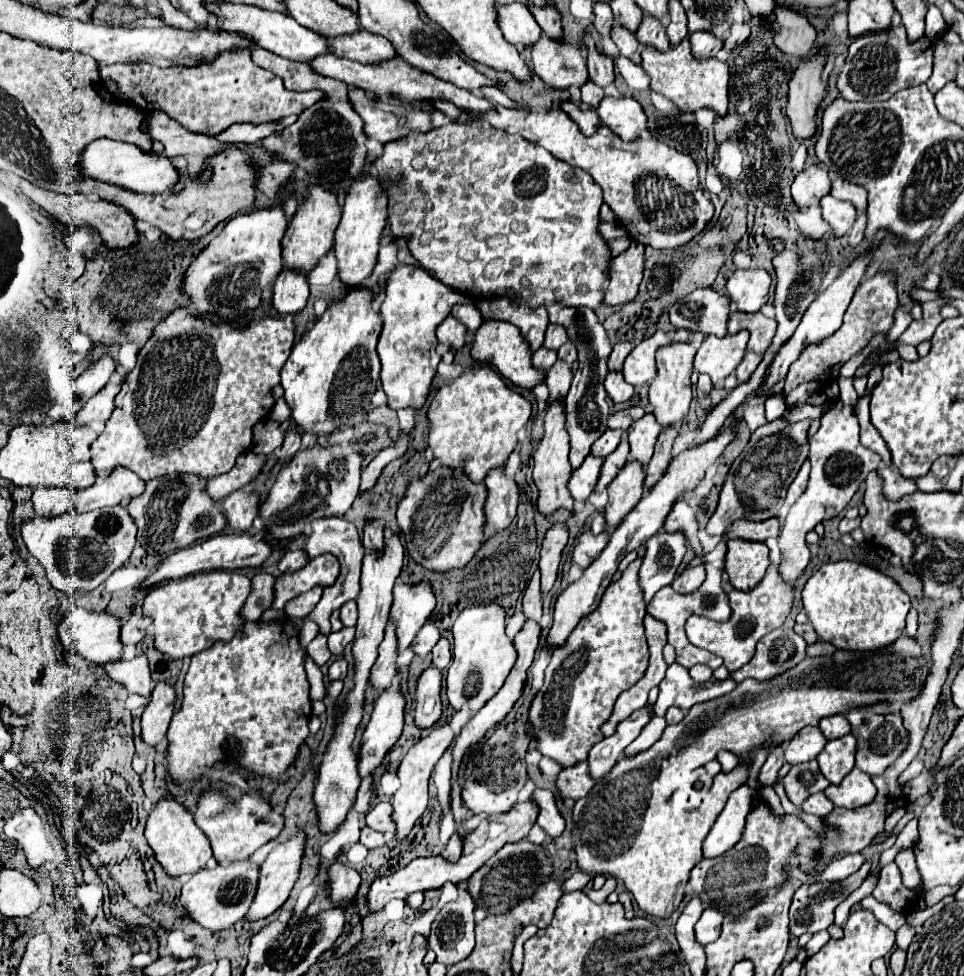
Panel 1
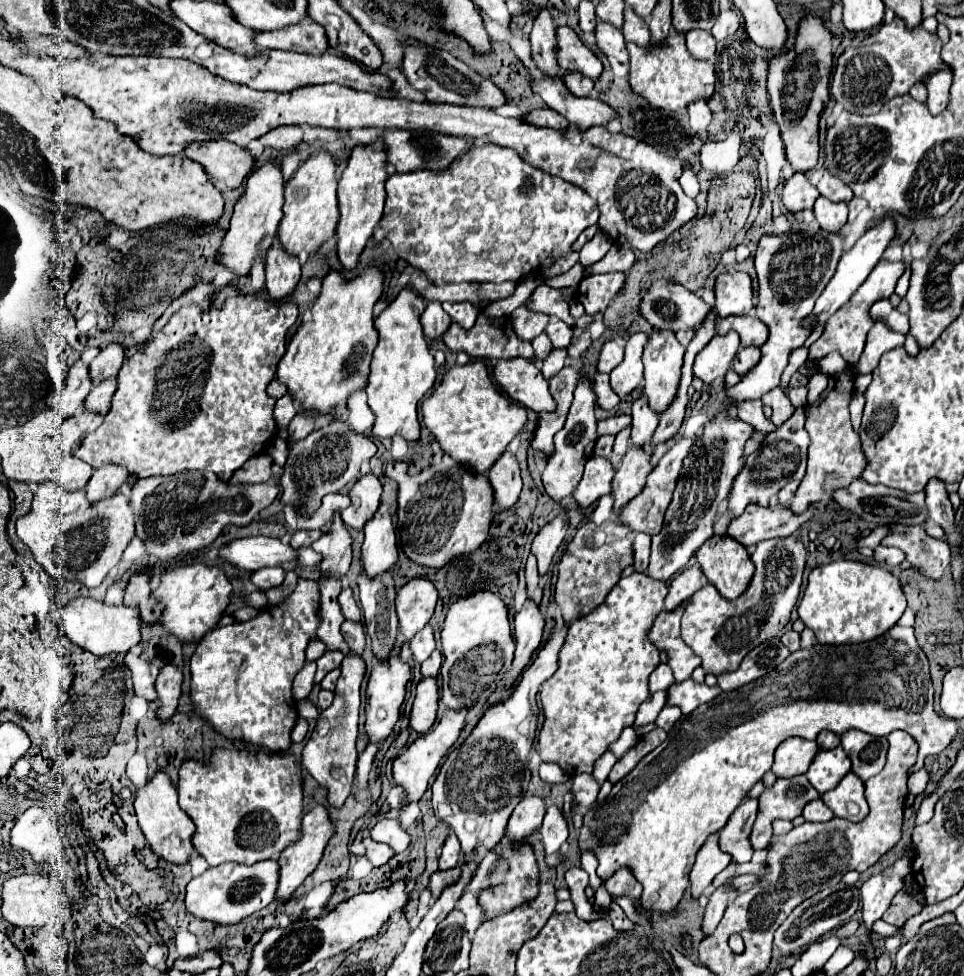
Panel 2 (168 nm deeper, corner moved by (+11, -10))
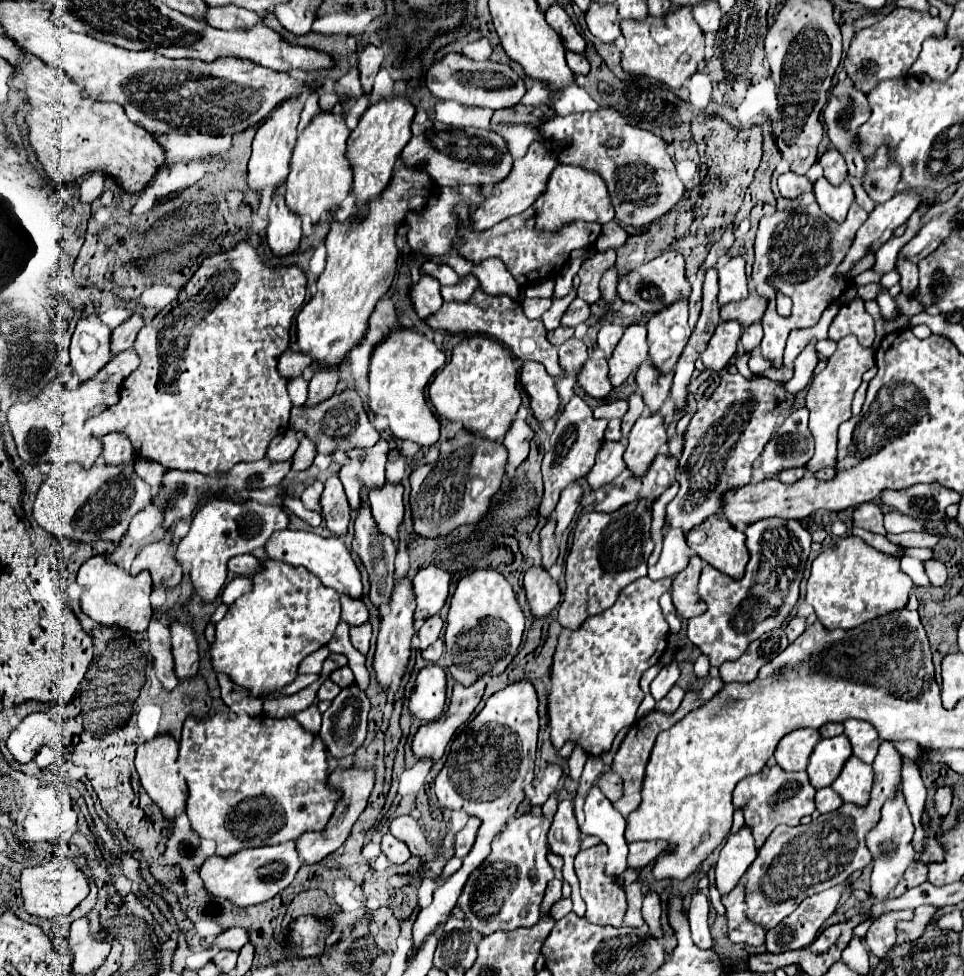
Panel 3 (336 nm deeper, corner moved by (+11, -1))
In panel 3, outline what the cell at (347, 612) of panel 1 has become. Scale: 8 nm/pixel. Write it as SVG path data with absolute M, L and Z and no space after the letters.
M368 621L362 623L360 627L350 627L350 639L352 639L352 645L354 645L362 655L368 653L370 637L372 637L372 627L370 627Z

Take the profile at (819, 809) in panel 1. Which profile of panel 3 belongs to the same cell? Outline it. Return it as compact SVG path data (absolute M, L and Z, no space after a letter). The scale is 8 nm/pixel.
M830 787L818 789L814 801L816 801L816 811L820 811L820 813L836 811L836 809L842 805L842 799L840 799L840 797L830 789Z

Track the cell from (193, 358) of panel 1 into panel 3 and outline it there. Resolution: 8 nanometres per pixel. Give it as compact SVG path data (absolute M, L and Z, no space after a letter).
M246 241L236 245L228 253L218 253L218 255L212 255L212 257L204 259L202 265L198 267L198 271L182 287L182 291L180 291L178 299L174 301L172 309L168 309L166 313L156 315L152 323L148 323L148 325L144 325L140 329L140 333L138 333L138 337L134 341L134 351L140 357L140 365L122 383L120 401L116 405L108 407L106 411L102 411L100 415L88 419L88 423L86 423L88 433L92 437L96 437L96 439L102 439L104 435L108 435L112 431L120 431L122 435L128 435L128 439L130 439L130 443L134 447L134 453L138 457L156 461L156 463L160 463L160 465L164 465L168 469L220 473L220 471L228 471L236 463L250 463L250 461L262 459L264 453L266 453L268 443L276 435L282 435L288 429L288 417L290 417L292 403L290 403L288 393L286 393L286 383L288 381L278 375L276 363L278 363L278 357L290 345L290 325L292 325L294 315L302 307L304 297L306 297L306 275L304 275L302 269L298 269L298 267L266 267L264 261L256 255L256 249Z

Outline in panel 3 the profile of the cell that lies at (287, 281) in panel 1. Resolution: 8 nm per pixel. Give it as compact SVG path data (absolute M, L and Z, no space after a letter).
M284 185L278 187L270 205L270 225L266 233L268 247L276 257L292 255L302 239L302 221L284 203Z

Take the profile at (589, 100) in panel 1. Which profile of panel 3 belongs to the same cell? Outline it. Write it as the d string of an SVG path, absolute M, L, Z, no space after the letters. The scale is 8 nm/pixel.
M566 53L566 63L568 67L572 69L574 75L588 75L590 73L590 63L584 55L578 55L578 53Z

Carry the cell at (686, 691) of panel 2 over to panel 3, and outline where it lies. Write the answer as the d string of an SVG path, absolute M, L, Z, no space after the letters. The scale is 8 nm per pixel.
M708 677L706 679L706 683L704 683L704 687L698 691L698 695L700 695L700 699L712 699L712 695L716 695L716 691L720 691L722 689L722 679L720 677L716 677L716 679L712 679L712 677Z

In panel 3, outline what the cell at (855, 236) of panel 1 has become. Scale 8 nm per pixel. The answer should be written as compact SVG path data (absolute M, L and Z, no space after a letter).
M842 79L838 81L832 89L830 89L830 95L828 95L828 105L824 109L824 121L826 121L826 127L828 127L828 137L830 141L834 143L834 147L844 155L846 159L846 165L848 165L848 171L850 171L850 177L858 179L860 183L864 181L864 171L866 171L866 163L862 159L862 155L858 153L858 149L854 149L854 137L856 137L856 129L868 119L870 115L870 107L868 107L868 99L862 91L856 91L852 87L852 81L850 79Z

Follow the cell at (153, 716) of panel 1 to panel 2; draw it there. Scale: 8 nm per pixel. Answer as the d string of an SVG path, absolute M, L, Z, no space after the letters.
M168 664L168 666L162 668L162 672L160 672L158 680L156 680L160 720L168 720L176 712L178 700L182 696L182 680L184 680L184 674L182 674L182 670L178 666Z

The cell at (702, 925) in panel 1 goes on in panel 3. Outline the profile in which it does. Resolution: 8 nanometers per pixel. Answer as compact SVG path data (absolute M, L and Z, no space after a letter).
M742 825L738 833L730 833L724 841L724 847L720 851L714 875L716 875L716 889L720 895L730 893L738 879L744 875L744 871L750 867L750 863L756 859L756 845L752 839L752 833L748 831L748 825Z

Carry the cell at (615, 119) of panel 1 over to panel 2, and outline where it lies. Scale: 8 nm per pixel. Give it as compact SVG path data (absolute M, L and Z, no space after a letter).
M544 74L542 80L530 76L530 86L538 96L542 96L548 108L556 110L572 124L578 124L582 130L588 126L604 126L608 120L618 118L618 114L602 100L574 96L560 76Z

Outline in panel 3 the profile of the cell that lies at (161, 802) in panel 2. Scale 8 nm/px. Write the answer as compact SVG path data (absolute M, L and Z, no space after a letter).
M158 735L150 743L140 745L136 751L136 771L140 775L140 783L148 797L160 807L164 819L174 821L178 817L178 811L184 811L186 799L188 799L188 789L186 781L178 773L178 743L170 735Z

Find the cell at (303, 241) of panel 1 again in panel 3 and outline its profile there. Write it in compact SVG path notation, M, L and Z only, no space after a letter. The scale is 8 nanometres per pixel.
M318 113L312 123L298 135L296 149L290 161L290 175L286 179L286 203L292 213L300 217L312 217L316 225L322 215L326 215L332 207L340 205L352 187L352 171L344 157L346 139L350 131L342 119L342 115Z

